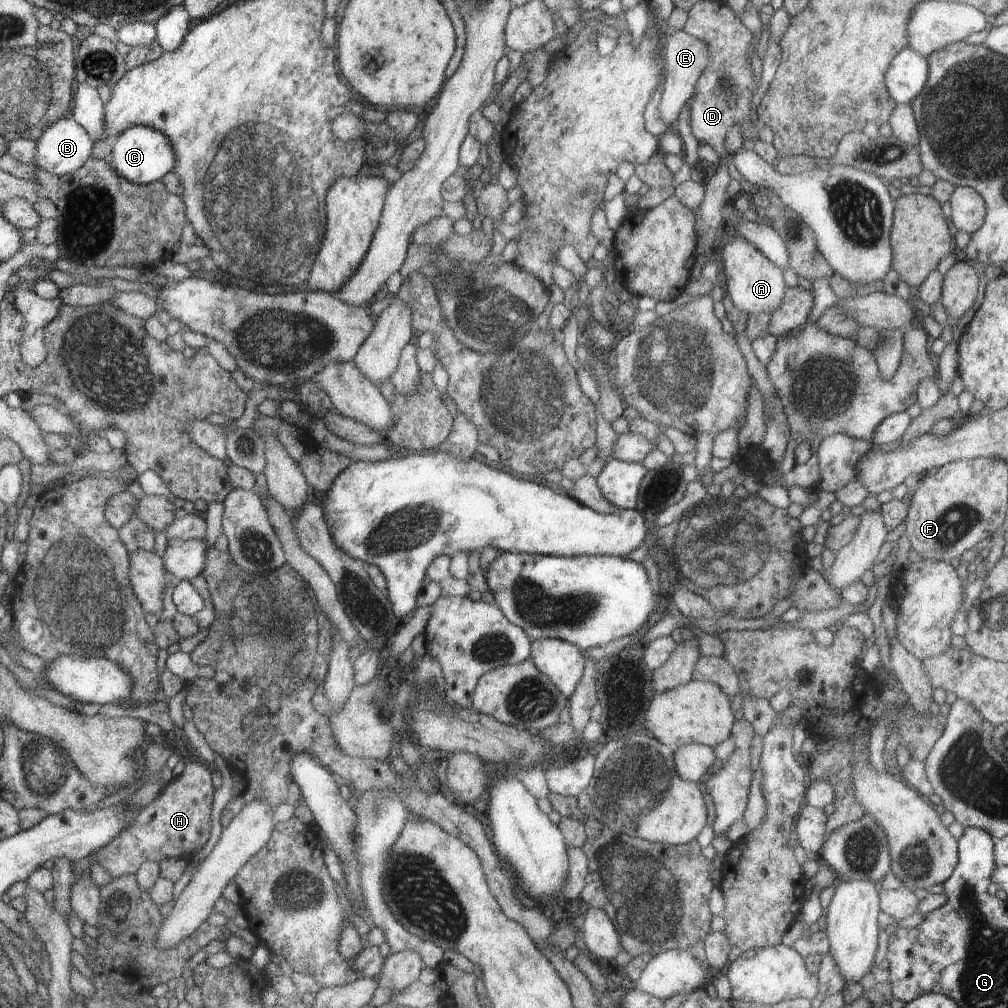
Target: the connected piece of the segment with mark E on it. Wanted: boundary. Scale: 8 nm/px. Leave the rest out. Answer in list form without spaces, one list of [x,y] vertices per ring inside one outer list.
[[[684,30],[672,31],[666,38],[663,47],[664,56],[664,91],[660,98],[659,120],[662,120],[668,129],[675,129],[682,108],[688,103],[694,94],[698,78],[710,64],[710,52],[702,40],[698,40],[684,32]]]

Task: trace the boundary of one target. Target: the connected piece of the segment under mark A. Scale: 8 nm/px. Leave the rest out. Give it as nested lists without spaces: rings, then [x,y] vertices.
[[[733,238],[722,249],[721,257],[724,261],[724,278],[726,278],[726,291],[731,302],[739,312],[746,312],[749,316],[754,314],[770,314],[778,304],[782,304],[785,290],[783,272],[775,266],[752,242],[746,238]]]

